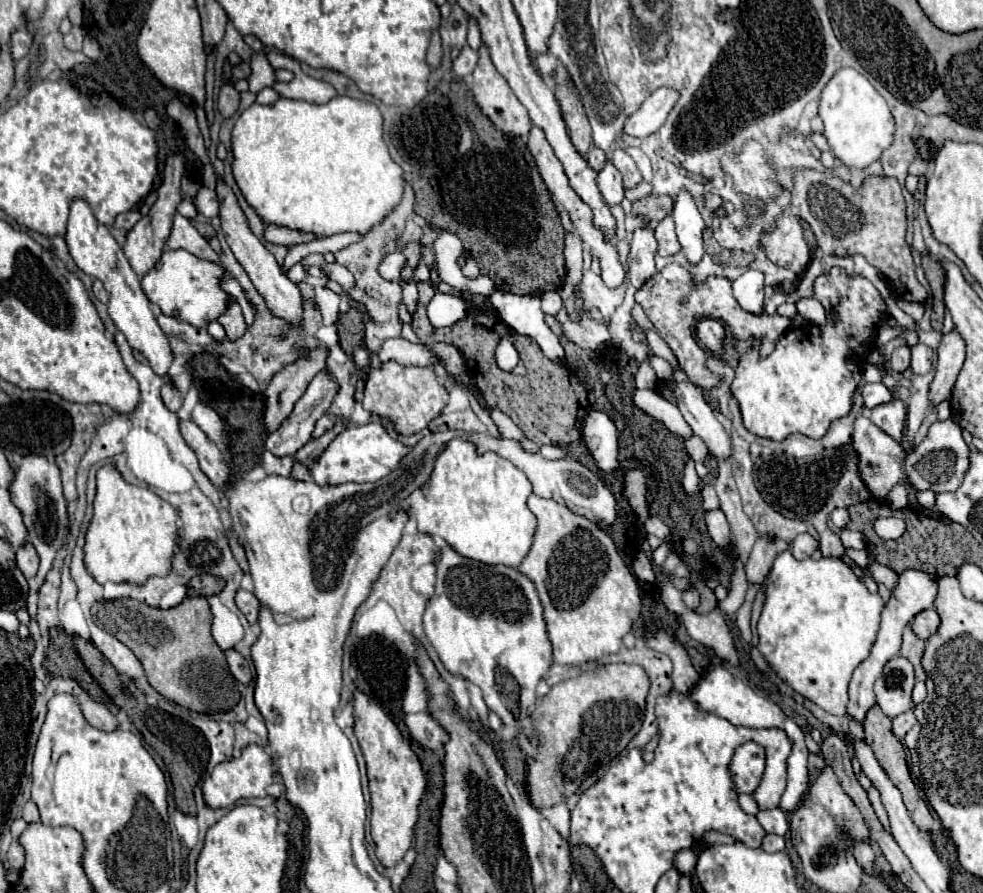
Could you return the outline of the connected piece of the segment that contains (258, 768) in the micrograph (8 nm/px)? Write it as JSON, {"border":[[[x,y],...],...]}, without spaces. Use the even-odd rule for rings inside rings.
{"border":[[[247,745],[241,751],[239,759],[223,761],[213,769],[213,773],[205,779],[203,783],[203,799],[211,809],[221,809],[221,807],[231,807],[239,799],[249,799],[249,797],[267,797],[267,787],[273,783],[275,775],[275,763],[271,753],[261,747],[261,745]]]}

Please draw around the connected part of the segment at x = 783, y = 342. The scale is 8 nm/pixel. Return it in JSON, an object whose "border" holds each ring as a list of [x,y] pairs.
{"border":[[[831,269],[829,275],[821,275],[815,281],[815,299],[823,303],[827,309],[827,325],[821,327],[821,337],[811,335],[809,331],[797,327],[785,333],[771,355],[759,357],[757,349],[751,349],[743,355],[731,391],[741,405],[741,415],[745,427],[759,435],[773,441],[783,441],[791,433],[803,433],[813,439],[821,439],[833,419],[845,417],[851,409],[853,393],[861,381],[861,365],[865,363],[863,357],[869,349],[873,349],[875,339],[875,325],[879,325],[885,317],[885,303],[879,291],[861,275],[845,275],[843,269]]]}

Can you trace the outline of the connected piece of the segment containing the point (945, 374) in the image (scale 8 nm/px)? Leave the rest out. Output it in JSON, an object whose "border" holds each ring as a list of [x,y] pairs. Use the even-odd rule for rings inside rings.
{"border":[[[951,331],[949,335],[943,335],[943,341],[937,349],[939,361],[935,379],[929,387],[929,403],[939,405],[941,401],[951,399],[951,389],[957,381],[957,373],[961,371],[961,365],[965,361],[965,341],[961,341],[961,335],[957,331]]]}

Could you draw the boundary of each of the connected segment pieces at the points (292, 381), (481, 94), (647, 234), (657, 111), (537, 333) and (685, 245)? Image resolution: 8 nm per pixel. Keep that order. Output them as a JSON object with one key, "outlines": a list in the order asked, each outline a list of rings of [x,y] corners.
{"outlines":[[[[315,347],[305,357],[285,365],[279,373],[273,375],[271,383],[265,389],[265,427],[269,433],[277,429],[285,417],[289,417],[289,409],[293,409],[295,401],[301,397],[301,393],[305,393],[309,381],[325,367],[327,349]]],[[[481,43],[481,47],[479,47],[477,53],[479,53],[479,63],[477,63],[475,71],[473,71],[473,87],[471,87],[473,99],[475,99],[477,107],[481,109],[481,113],[483,113],[485,117],[489,117],[489,119],[493,121],[493,125],[495,125],[501,133],[505,133],[505,135],[515,135],[515,137],[525,137],[525,135],[529,133],[529,129],[531,129],[531,119],[529,119],[527,109],[519,103],[519,99],[517,99],[515,93],[511,91],[509,83],[505,81],[505,77],[501,77],[501,75],[497,73],[497,69],[493,67],[487,45]]],[[[641,227],[633,233],[633,239],[631,239],[631,251],[629,251],[629,281],[633,287],[641,287],[653,273],[655,273],[655,257],[657,253],[657,239],[653,235],[653,227]]],[[[659,87],[655,89],[643,105],[627,119],[625,133],[633,137],[649,137],[665,123],[669,111],[679,101],[679,91],[671,87]]],[[[495,291],[491,295],[491,303],[513,331],[533,337],[549,359],[565,363],[563,347],[559,345],[553,331],[547,327],[543,319],[545,313],[541,311],[541,301],[537,295],[513,295]]],[[[681,191],[675,205],[673,205],[673,219],[677,227],[677,237],[681,243],[681,249],[691,265],[699,263],[703,259],[703,219],[695,207],[693,197],[687,191]]]]}

